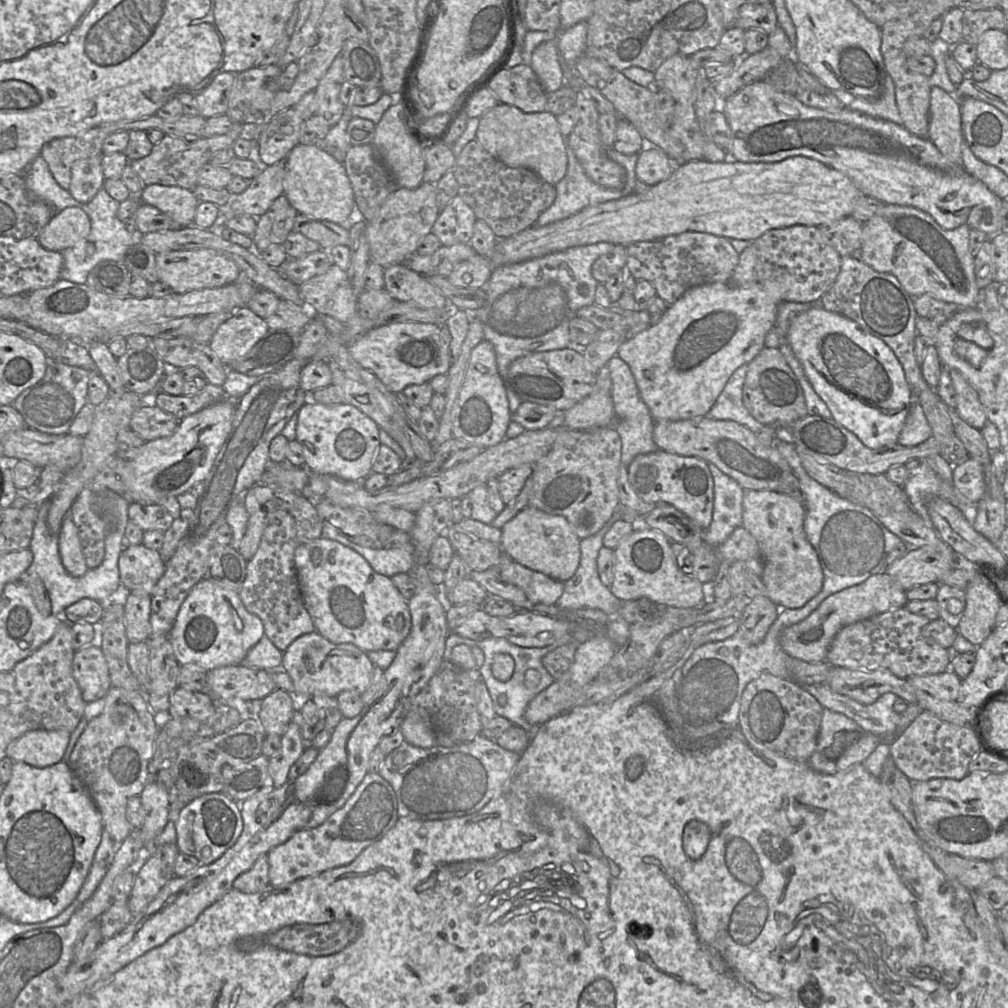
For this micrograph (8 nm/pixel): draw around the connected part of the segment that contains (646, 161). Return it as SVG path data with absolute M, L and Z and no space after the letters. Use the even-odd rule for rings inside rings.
M642 149L638 153L635 174L639 181L651 187L667 180L675 168L675 163L662 150Z

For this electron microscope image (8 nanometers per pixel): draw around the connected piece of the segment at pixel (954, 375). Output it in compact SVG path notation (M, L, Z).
M945 368L956 394L955 411L970 426L980 430L988 422L975 389L955 370Z

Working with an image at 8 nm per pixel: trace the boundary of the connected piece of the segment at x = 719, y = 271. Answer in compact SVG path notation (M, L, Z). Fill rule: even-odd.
M684 232L653 241L626 246L625 269L637 280L651 283L657 297L667 304L676 302L688 289L711 283L728 283L739 262L739 255L730 241L722 236Z

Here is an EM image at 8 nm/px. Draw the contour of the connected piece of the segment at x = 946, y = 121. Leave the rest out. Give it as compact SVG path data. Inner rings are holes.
M939 87L930 92L928 139L944 156L962 166L961 102Z

